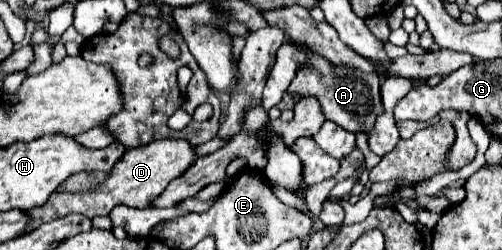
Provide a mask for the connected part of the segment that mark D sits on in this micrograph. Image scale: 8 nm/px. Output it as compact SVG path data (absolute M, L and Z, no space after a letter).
M162 139L162 141L152 141L146 147L134 147L126 149L124 157L120 163L112 167L112 173L106 181L102 181L96 189L90 191L78 191L78 193L66 193L66 191L56 191L40 209L30 209L30 225L24 229L24 233L38 229L38 225L64 217L68 213L82 213L88 219L96 215L110 215L112 207L116 205L126 205L126 207L136 207L144 209L150 205L154 197L158 197L172 179L180 177L192 163L196 161L194 147L188 145L184 139Z

